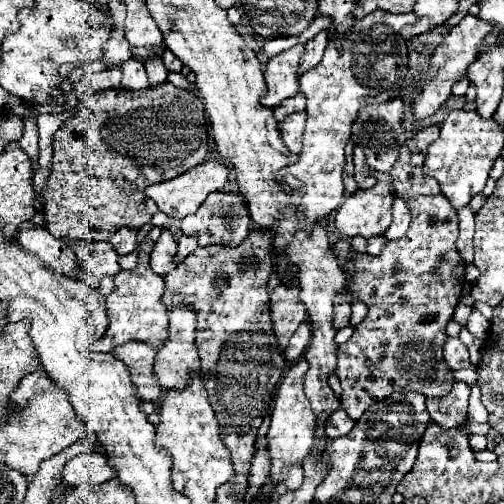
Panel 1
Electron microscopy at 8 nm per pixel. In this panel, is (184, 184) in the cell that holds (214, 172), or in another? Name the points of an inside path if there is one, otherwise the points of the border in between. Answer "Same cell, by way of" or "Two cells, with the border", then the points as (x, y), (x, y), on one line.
Same cell, by way of (199, 182)

